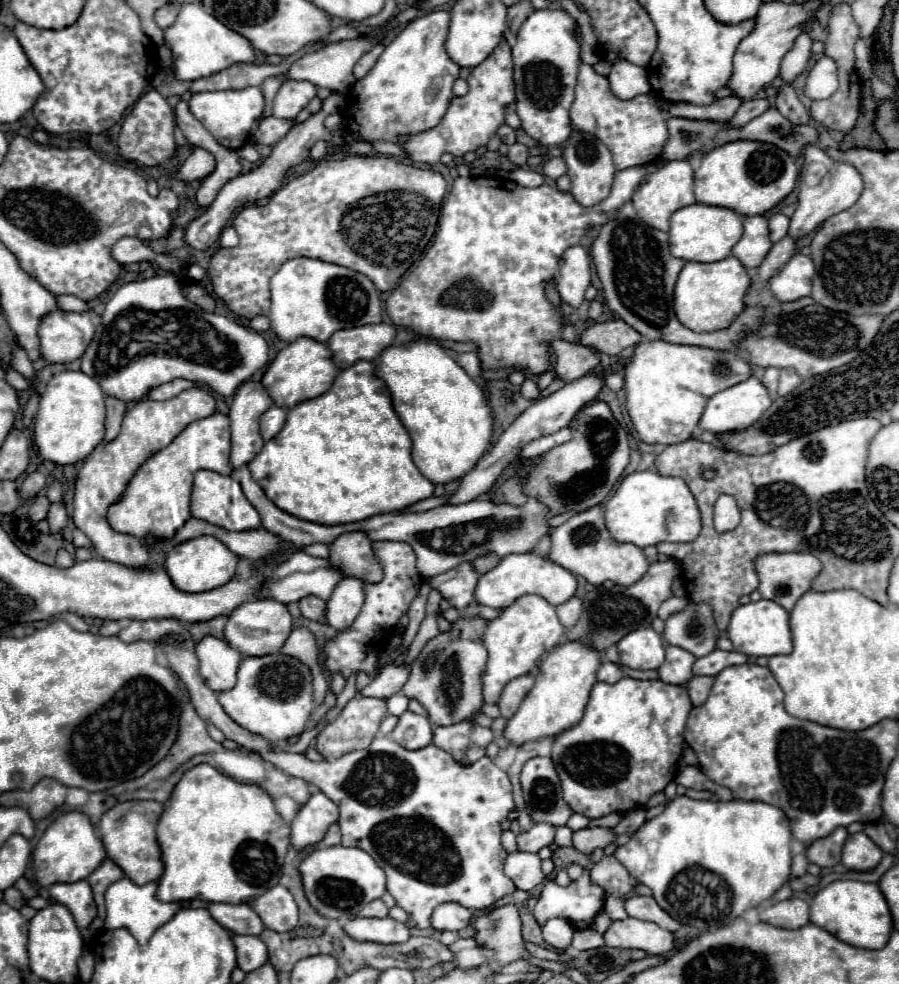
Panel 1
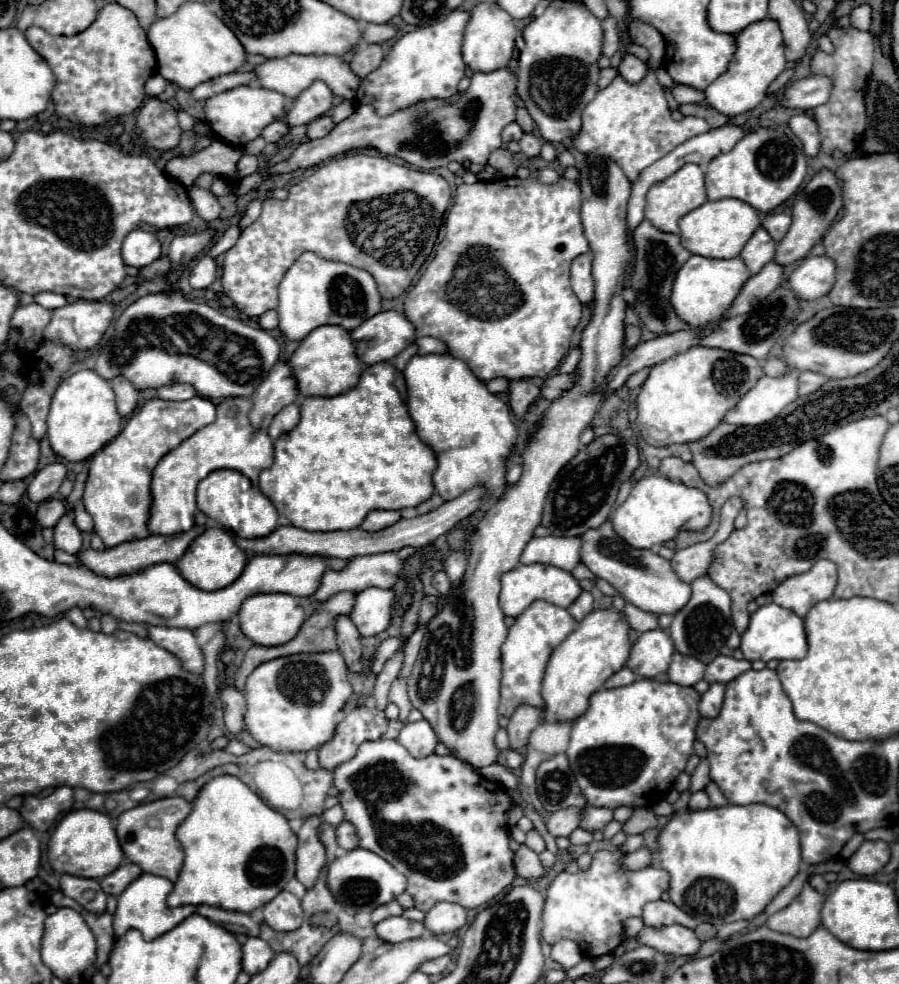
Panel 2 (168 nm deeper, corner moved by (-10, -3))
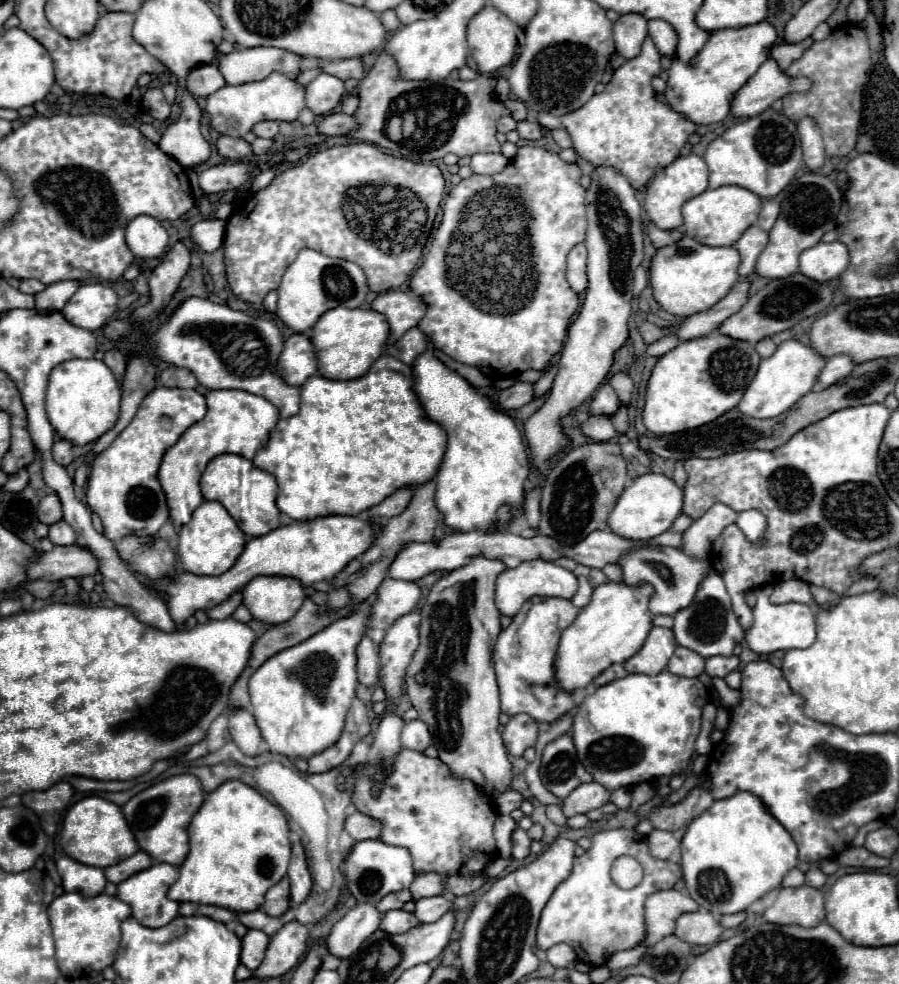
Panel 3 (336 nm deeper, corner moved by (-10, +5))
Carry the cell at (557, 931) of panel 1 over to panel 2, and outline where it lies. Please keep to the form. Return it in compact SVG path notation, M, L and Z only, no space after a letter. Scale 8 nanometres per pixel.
M559 940L559 942L553 944L551 958L555 962L559 962L563 968L573 968L575 964L579 964L583 960L583 954L581 954L577 942L573 942L573 940Z

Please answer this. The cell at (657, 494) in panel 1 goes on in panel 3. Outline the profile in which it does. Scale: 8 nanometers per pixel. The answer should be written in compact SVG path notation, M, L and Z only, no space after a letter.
M643 474L635 478L619 496L611 516L609 516L609 528L623 538L629 540L647 540L663 534L663 530L669 530L673 520L681 514L683 508L683 490L665 474Z

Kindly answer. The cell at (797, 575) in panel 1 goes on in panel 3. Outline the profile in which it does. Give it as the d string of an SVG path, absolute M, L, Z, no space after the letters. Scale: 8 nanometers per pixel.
M785 580L785 582L779 582L775 588L773 588L773 594L769 596L771 604L785 604L785 602L803 602L803 604L809 604L813 606L813 596L809 592L809 586L803 582L803 580Z

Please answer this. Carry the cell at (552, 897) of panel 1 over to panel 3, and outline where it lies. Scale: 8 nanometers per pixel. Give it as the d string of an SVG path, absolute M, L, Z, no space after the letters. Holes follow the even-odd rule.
M615 828L597 832L591 838L591 848L583 856L575 858L571 876L555 888L553 896L545 904L537 928L537 948L549 950L557 942L565 942L575 950L577 960L589 966L603 966L611 958L611 954L635 948L643 942L647 934L643 914L645 898L655 890L673 888L681 876L683 872L679 864L651 856L647 836L639 834L637 830ZM623 854L637 858L645 872L643 882L631 890L619 888L609 874L615 858Z

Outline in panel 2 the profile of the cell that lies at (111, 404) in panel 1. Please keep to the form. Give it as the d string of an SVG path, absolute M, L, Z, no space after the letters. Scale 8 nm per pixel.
M115 378L115 382L111 382L111 386L113 386L113 392L117 396L117 412L121 416L131 414L135 410L135 406L137 406L139 392L125 378Z

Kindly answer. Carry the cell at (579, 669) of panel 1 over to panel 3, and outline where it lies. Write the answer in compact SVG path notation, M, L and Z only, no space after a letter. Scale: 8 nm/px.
M611 582L597 586L593 590L593 600L585 606L575 622L563 630L559 650L557 650L557 680L563 690L585 688L613 662L625 662L631 658L645 642L649 630L653 628L653 620L649 616L649 598L653 596L651 584L629 586L625 582Z

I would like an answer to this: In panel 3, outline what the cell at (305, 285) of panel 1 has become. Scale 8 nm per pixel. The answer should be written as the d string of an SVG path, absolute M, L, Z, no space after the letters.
M305 248L287 268L281 286L277 288L279 294L277 316L295 332L307 332L309 328L315 326L321 314L325 314L335 306L347 306L347 308L363 306L367 292L369 290L365 274L357 264L341 258L329 258L317 250Z

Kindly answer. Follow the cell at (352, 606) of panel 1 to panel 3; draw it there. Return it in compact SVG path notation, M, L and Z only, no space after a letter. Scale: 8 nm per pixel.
M393 578L383 580L375 594L369 628L387 630L397 618L417 610L419 598L421 588L415 582L393 580Z

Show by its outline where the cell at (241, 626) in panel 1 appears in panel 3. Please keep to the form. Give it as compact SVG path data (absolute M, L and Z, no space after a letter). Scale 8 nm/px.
M255 576L243 588L243 604L251 614L269 624L283 624L293 618L305 600L303 586L289 576Z

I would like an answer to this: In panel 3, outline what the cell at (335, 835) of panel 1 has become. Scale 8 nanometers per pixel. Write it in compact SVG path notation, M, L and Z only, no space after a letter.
M355 812L353 816L347 818L345 830L353 836L353 840L379 838L379 834L381 834L381 822L375 820L375 818L371 818L371 816L367 816L367 814Z

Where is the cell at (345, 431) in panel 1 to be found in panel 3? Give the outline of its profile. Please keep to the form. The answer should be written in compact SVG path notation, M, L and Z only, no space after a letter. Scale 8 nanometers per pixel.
M383 354L371 370L355 380L329 380L313 374L301 386L301 410L291 418L279 418L253 464L277 478L277 506L293 520L311 520L323 514L357 516L383 502L401 486L419 486L431 480L447 448L445 430L427 418L415 390L411 366Z

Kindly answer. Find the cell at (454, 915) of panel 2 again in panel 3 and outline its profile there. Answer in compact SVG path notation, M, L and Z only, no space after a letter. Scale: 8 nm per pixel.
M433 896L433 898L415 900L413 914L419 922L437 922L447 910L451 910L451 898L449 896Z

